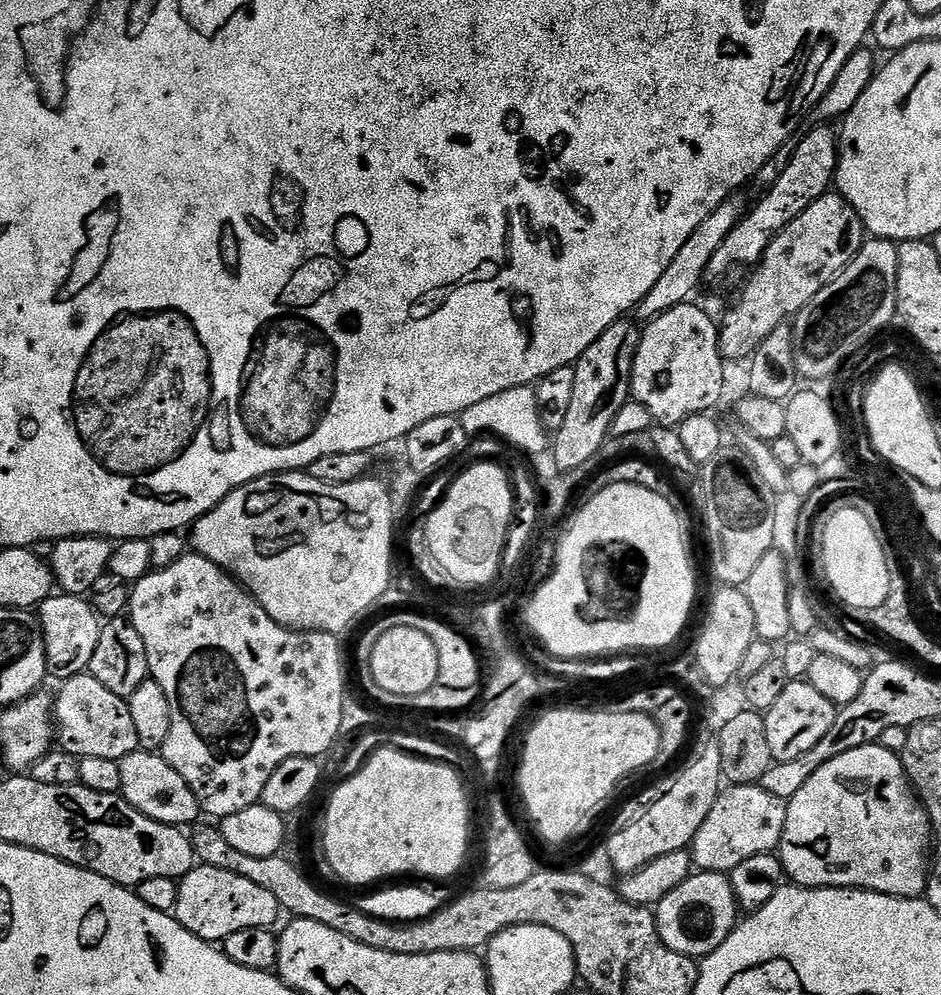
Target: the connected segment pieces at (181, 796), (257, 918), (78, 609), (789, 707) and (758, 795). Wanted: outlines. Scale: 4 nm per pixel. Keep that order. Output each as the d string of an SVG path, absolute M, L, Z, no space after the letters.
M141 750L119 762L122 770L119 795L130 806L134 806L134 810L146 814L146 818L154 818L154 822L177 826L189 826L192 823L195 825L195 820L201 819L200 803L198 798L194 798L194 790L186 786L186 778L182 778L182 774L178 774L178 770L174 770L174 766L170 766L163 755L152 750Z
M200 864L191 868L178 882L178 902L176 903L176 920L190 934L209 942L223 942L237 930L254 930L255 928L272 928L275 920L282 916L278 898L270 890L242 878L242 874L230 874L230 870L214 870L214 866Z
M53 594L40 604L38 615L44 631L49 673L53 677L56 675L57 681L63 682L71 676L77 676L79 672L88 672L102 627L102 618L95 607L82 596Z
M807 679L791 681L782 694L763 713L766 722L766 739L770 746L770 754L775 762L791 762L794 758L802 758L806 750L814 750L818 741L828 733L830 726L836 721L837 705L830 702L823 694L818 694Z
M738 784L721 791L714 810L702 822L690 845L692 863L702 872L731 873L736 866L754 855L775 853L786 826L788 801L770 794L759 784Z

